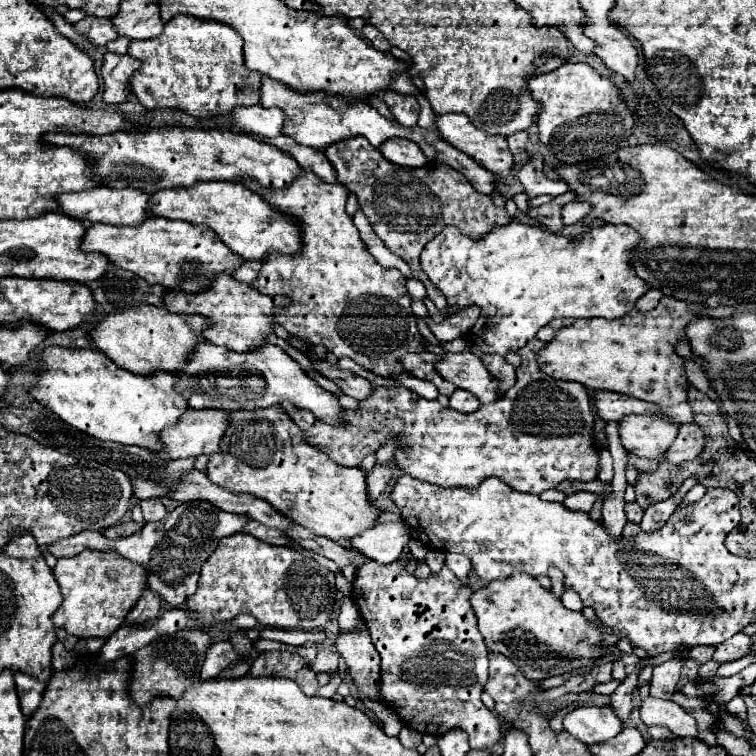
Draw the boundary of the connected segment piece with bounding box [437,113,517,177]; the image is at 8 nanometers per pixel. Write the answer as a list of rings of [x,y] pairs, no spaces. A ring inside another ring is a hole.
[[[437,115],[437,129],[449,145],[473,157],[487,171],[493,171],[493,175],[509,177],[517,171],[515,159],[507,149],[507,139],[503,135],[487,135],[473,127],[467,115]]]

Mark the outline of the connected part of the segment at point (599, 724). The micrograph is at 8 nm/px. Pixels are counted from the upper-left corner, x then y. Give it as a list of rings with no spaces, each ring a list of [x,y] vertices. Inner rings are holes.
[[[611,705],[577,707],[563,719],[563,727],[575,739],[587,745],[597,745],[619,735],[623,731],[623,721],[617,719]]]

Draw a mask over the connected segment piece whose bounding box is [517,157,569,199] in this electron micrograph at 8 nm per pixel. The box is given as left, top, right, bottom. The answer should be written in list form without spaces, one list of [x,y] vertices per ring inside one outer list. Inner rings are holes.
[[[531,157],[529,163],[517,173],[519,181],[523,183],[525,187],[525,195],[527,199],[533,199],[533,197],[539,197],[539,195],[563,195],[565,191],[569,191],[567,183],[561,181],[561,185],[557,181],[551,181],[545,177],[543,169],[539,169],[543,163],[539,157]]]

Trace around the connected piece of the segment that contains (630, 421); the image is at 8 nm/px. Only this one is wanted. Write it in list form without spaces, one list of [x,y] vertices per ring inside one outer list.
[[[627,415],[619,425],[623,447],[639,459],[653,459],[655,463],[665,459],[665,451],[679,431],[673,423],[647,415]]]

